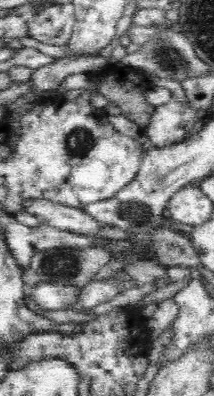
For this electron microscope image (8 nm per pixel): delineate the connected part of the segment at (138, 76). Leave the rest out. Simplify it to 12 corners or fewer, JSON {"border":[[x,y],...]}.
{"border":[[119,62],[89,73],[96,91],[142,130],[157,105],[144,71]]}

